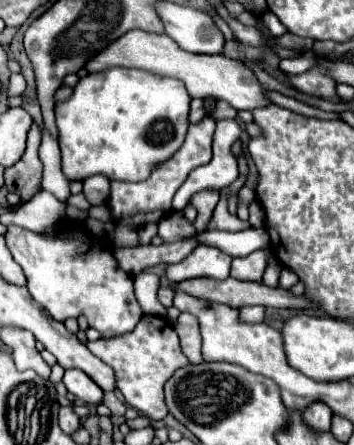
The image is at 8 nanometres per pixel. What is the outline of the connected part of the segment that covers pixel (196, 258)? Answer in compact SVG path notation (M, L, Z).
M198 245L184 261L167 266L165 276L170 281L182 279L196 279L196 277L212 277L212 279L226 279L230 273L232 257L220 251L218 247Z

